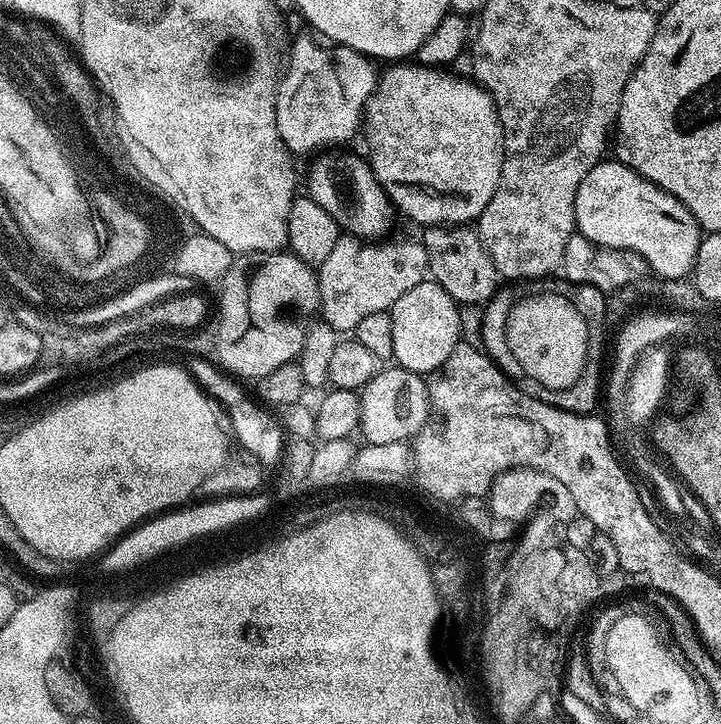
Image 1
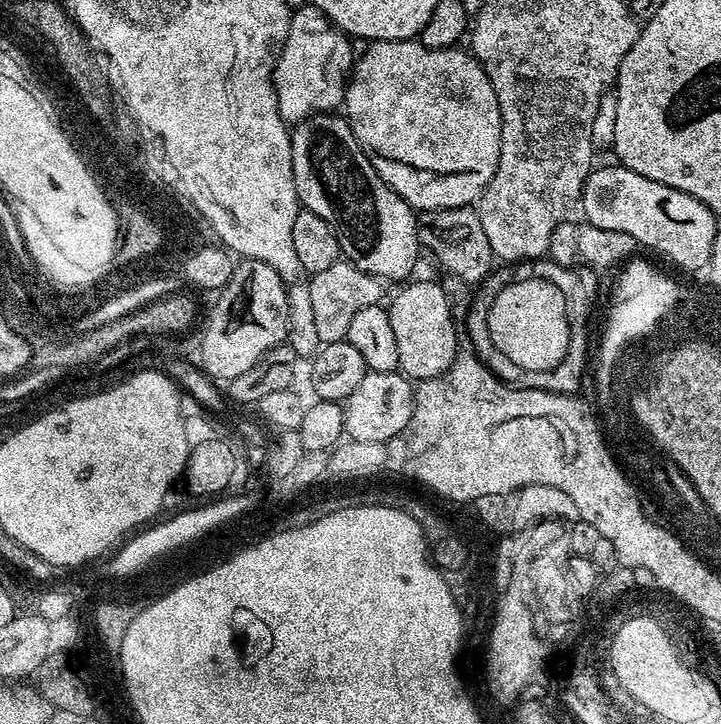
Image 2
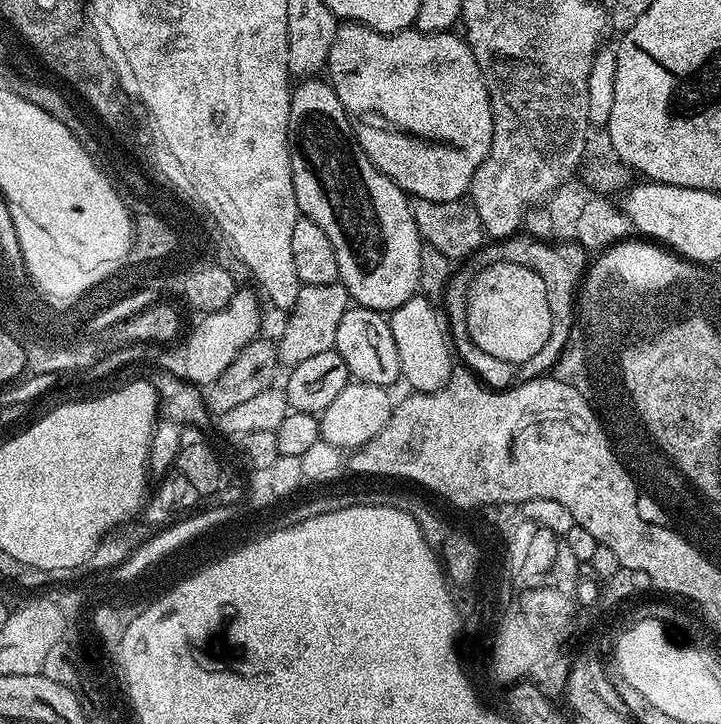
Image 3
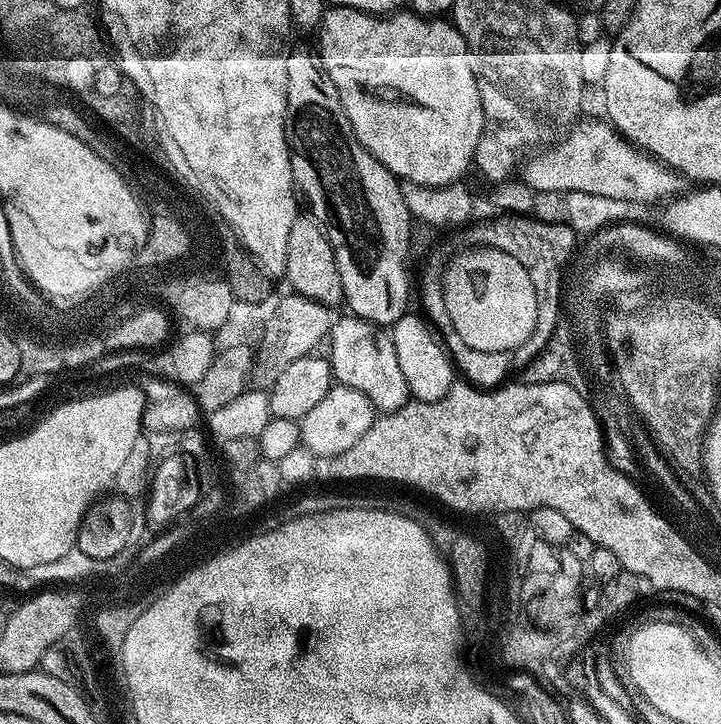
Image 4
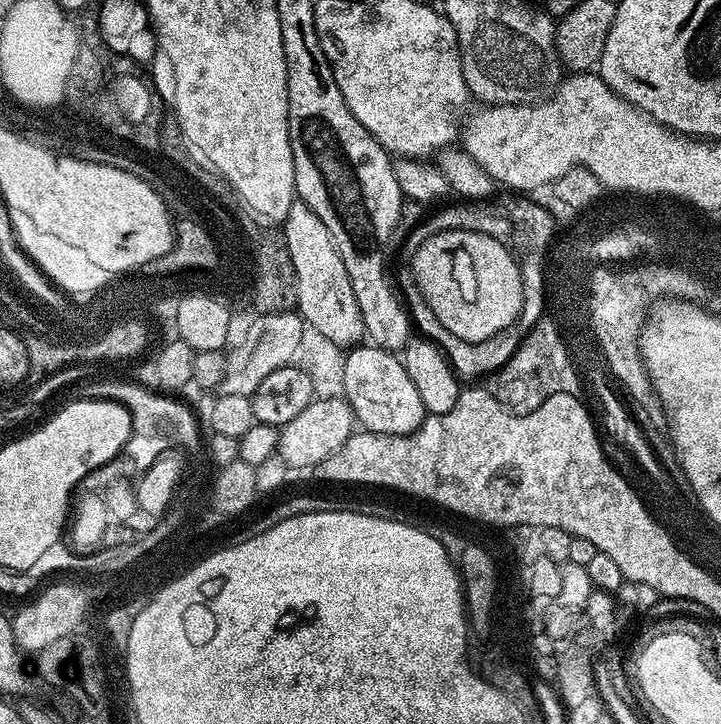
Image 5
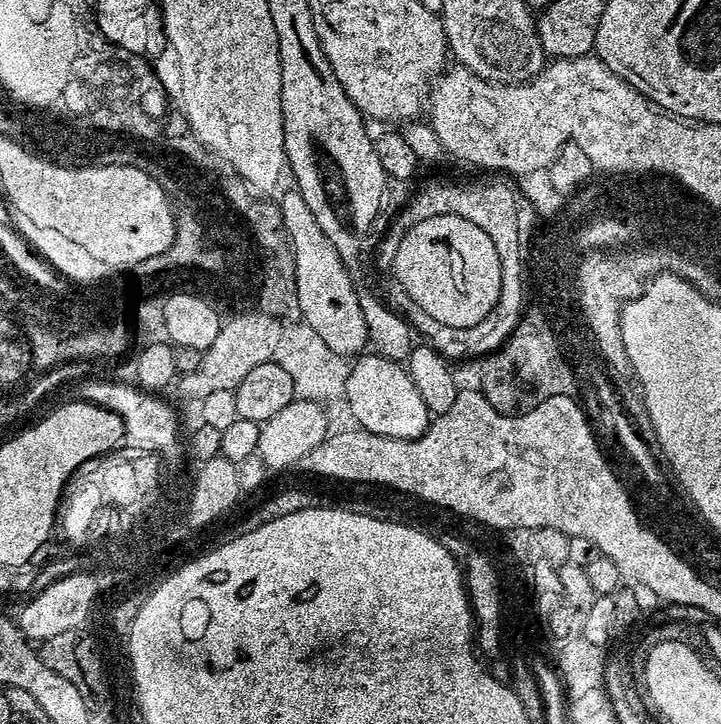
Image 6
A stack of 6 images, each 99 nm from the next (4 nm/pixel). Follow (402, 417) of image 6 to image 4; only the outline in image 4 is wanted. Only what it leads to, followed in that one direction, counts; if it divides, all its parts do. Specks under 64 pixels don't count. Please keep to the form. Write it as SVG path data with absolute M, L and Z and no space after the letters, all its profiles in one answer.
M344 314L344 317L333 323L330 333L332 340L332 356L330 363L335 383L344 384L354 390L362 390L366 398L370 398L372 407L381 413L396 412L410 399L410 393L406 386L406 378L402 378L402 370L398 367L398 354L394 354L394 342L391 335L381 325L372 324L369 320L359 320L357 316Z

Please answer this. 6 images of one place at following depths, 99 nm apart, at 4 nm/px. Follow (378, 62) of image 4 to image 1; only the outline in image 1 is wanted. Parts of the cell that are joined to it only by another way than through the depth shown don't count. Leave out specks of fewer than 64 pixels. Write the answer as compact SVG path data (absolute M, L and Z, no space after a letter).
M396 62L385 72L379 73L376 86L372 91L362 111L362 136L368 143L368 152L366 159L372 165L372 173L375 174L376 180L384 187L384 193L393 205L404 216L409 216L414 223L419 226L464 226L469 222L476 222L484 211L489 211L490 205L496 199L496 188L500 184L500 175L504 165L504 127L500 124L500 112L493 102L491 94L487 88L481 88L475 79L467 75L455 76L452 70L445 70L443 67L429 68L428 65L419 62Z

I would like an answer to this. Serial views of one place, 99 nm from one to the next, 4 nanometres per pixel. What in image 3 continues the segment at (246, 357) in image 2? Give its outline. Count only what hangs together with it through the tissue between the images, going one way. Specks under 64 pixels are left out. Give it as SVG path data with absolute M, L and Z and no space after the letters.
M241 287L233 293L225 308L201 315L196 329L185 338L184 344L178 345L173 352L162 353L159 367L197 386L214 382L238 358L239 352L261 335L260 307L262 301L257 293L251 287Z

